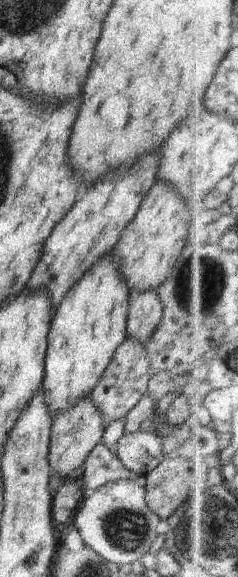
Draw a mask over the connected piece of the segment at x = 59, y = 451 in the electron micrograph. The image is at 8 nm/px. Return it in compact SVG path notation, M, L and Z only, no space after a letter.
M90 396L82 397L71 408L62 412L53 422L50 428L50 447L48 454L48 464L51 476L59 476L61 480L70 477L95 446L102 443L103 432L107 428L104 416L97 410Z

